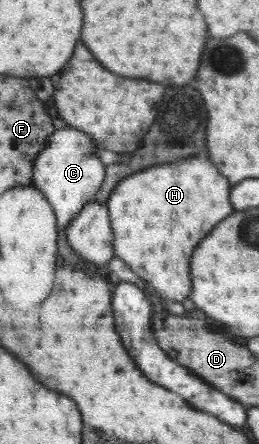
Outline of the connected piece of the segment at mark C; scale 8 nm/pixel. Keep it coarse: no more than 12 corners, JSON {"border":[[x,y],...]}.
{"border":[[66,125],[32,181],[59,230],[95,197],[105,169],[92,136]]}

